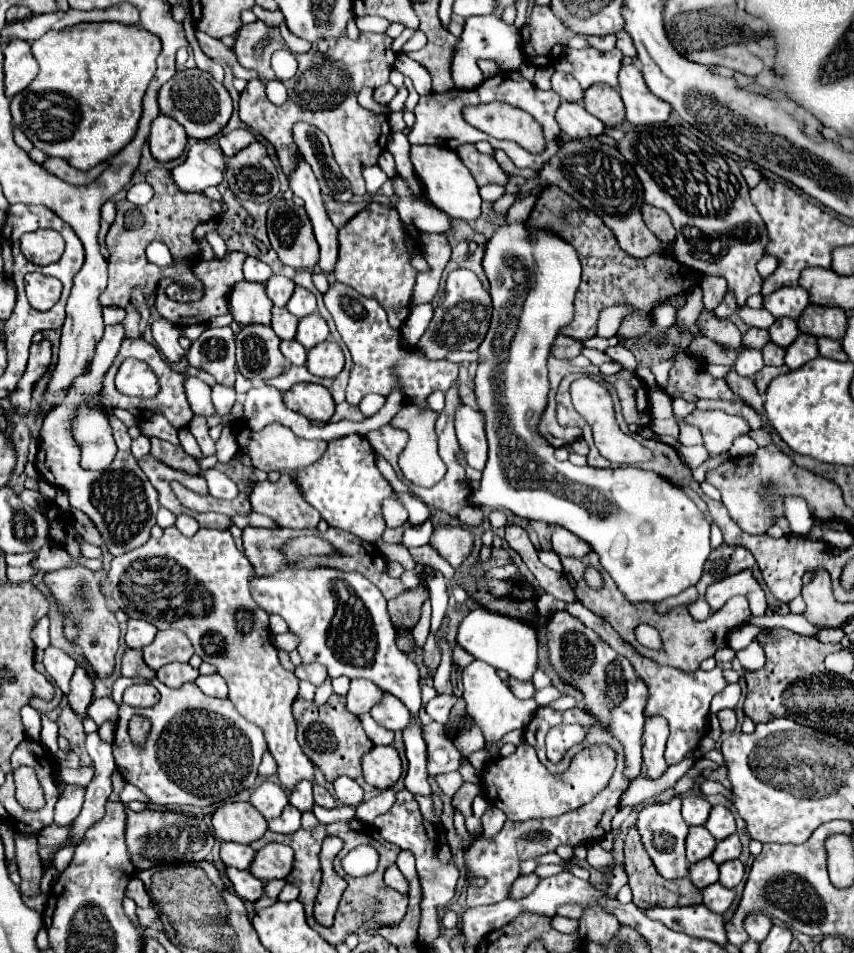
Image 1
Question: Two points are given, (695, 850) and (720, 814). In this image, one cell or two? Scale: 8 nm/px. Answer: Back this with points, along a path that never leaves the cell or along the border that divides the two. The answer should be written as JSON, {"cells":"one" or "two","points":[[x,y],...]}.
{"cells":"two","points":[[704,825],[710,831],[710,834],[717,841]]}

